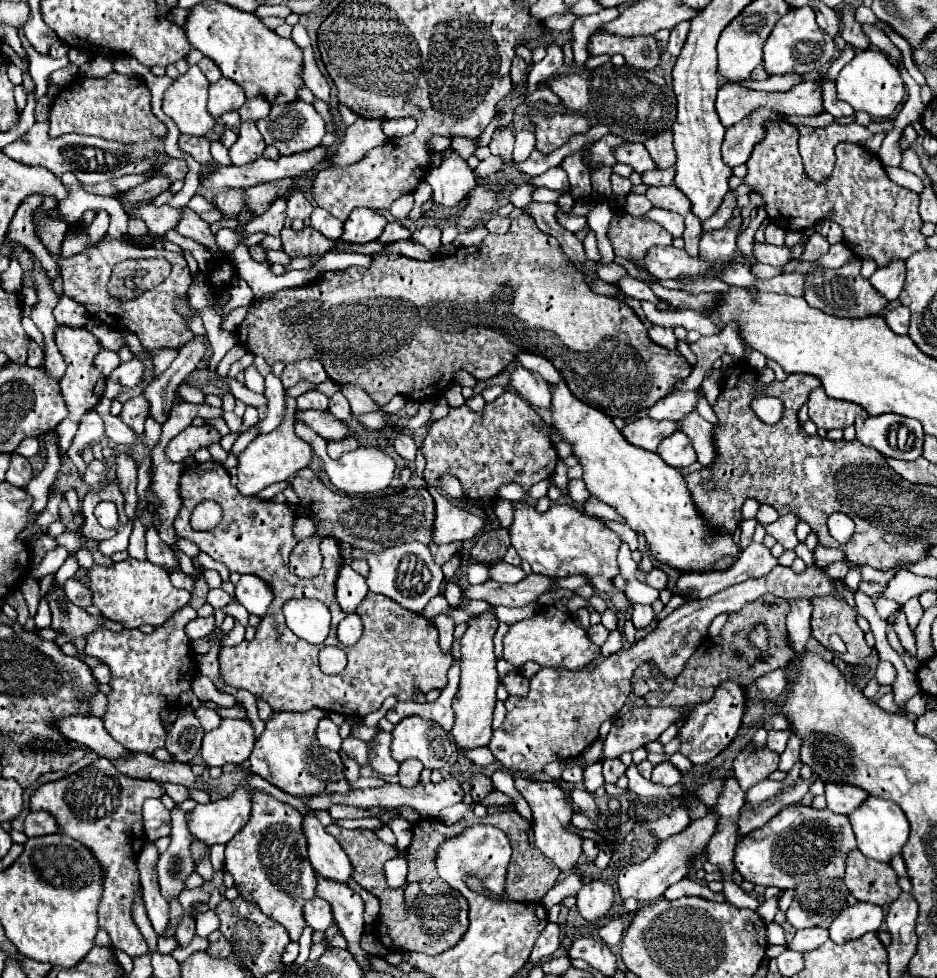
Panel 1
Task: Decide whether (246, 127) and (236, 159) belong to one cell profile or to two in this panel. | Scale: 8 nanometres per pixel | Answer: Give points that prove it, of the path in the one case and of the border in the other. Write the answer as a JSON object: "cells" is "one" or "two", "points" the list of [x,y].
{"cells":"one","points":[[242,143]]}

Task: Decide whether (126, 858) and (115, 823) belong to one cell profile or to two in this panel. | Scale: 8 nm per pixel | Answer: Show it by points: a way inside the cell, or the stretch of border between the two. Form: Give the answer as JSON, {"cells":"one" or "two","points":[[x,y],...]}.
{"cells":"one","points":[[121,841]]}

